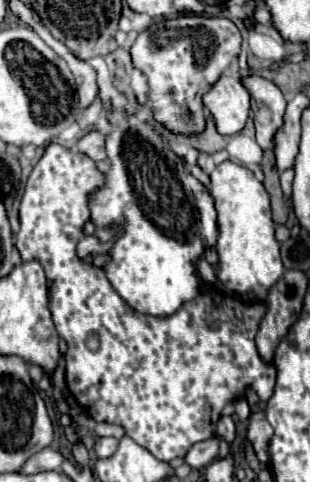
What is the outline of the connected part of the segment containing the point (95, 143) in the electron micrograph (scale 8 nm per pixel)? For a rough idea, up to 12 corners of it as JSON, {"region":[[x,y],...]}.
{"region":[[92,130],[76,148],[94,162],[106,158],[106,136]]}

